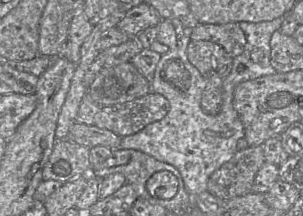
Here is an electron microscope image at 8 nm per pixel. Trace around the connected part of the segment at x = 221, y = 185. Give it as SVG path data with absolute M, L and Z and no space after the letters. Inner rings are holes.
M262 145L237 150L229 161L210 175L207 192L222 199L250 193L256 174L265 162Z

